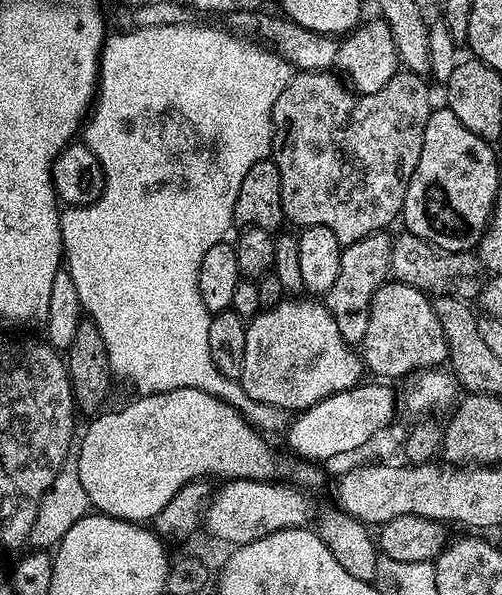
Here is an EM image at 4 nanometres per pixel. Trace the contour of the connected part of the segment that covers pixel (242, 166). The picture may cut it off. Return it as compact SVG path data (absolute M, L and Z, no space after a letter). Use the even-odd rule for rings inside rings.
M186 24L183 26L156 26L155 28L143 28L142 30L133 28L128 31L130 34L117 34L114 38L113 35L106 37L99 63L97 97L91 107L91 113L88 115L87 121L83 126L83 141L85 145L91 148L91 152L95 152L95 156L99 160L99 164L105 173L105 191L99 196L99 200L97 202L92 202L90 206L75 206L66 209L64 213L62 213L61 244L63 247L63 258L67 263L67 269L71 276L71 280L75 280L75 292L79 292L81 309L87 315L88 321L94 322L99 328L99 336L103 336L103 344L107 344L107 360L111 364L114 375L116 375L120 381L122 378L123 381L130 382L130 384L137 389L136 393L138 395L162 394L163 392L171 392L175 388L199 388L199 392L207 392L211 396L223 400L227 405L235 407L235 409L241 413L254 428L260 430L262 434L266 436L274 436L273 434L284 435L286 431L288 431L289 423L291 421L290 411L284 410L283 408L275 408L271 404L259 404L259 400L251 400L251 396L247 396L243 392L240 381L236 378L223 376L223 372L219 372L219 368L215 368L215 364L211 360L211 343L207 340L209 319L211 315L199 296L199 264L203 264L203 256L207 256L208 250L210 250L210 248L215 248L215 244L226 241L228 234L225 233L231 228L234 229L235 223L233 221L233 213L235 212L235 200L239 200L239 188L243 185L243 176L247 176L247 171L249 171L250 168L255 168L255 164L266 161L266 159L270 157L273 148L273 109L275 108L275 102L279 100L279 96L283 96L283 92L287 88L289 81L293 79L295 71L287 60L280 58L272 49L266 48L264 45L258 44L248 37L242 36L228 28L222 28L222 30L204 30L201 26L193 25L194 24Z

